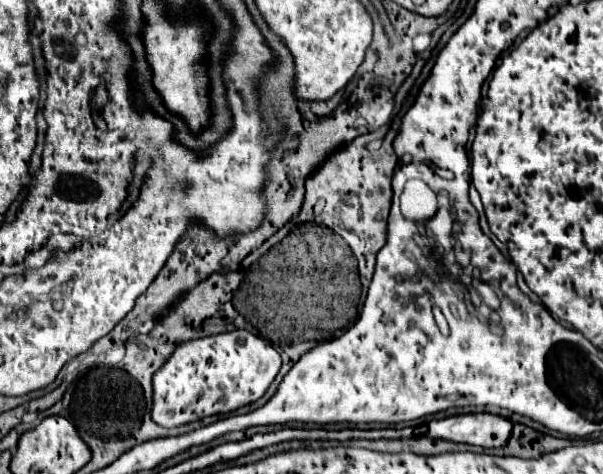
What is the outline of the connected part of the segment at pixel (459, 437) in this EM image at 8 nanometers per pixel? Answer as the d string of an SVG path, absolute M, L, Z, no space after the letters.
M468 413L468 415L434 419L428 423L428 431L424 425L424 433L436 439L490 449L490 447L506 445L512 433L512 423L510 419L492 413Z

